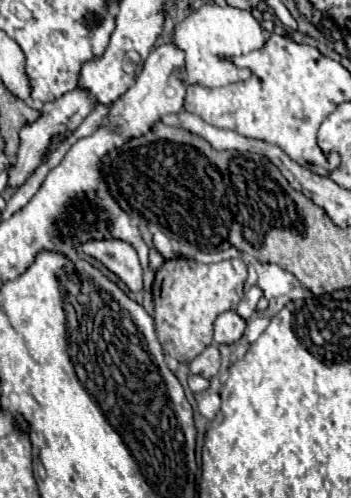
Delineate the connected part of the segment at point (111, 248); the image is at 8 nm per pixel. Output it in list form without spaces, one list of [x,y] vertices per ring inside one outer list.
[[[89,239],[81,247],[87,255],[99,259],[107,269],[119,275],[119,279],[125,281],[131,291],[143,289],[141,263],[131,243],[119,239]]]

